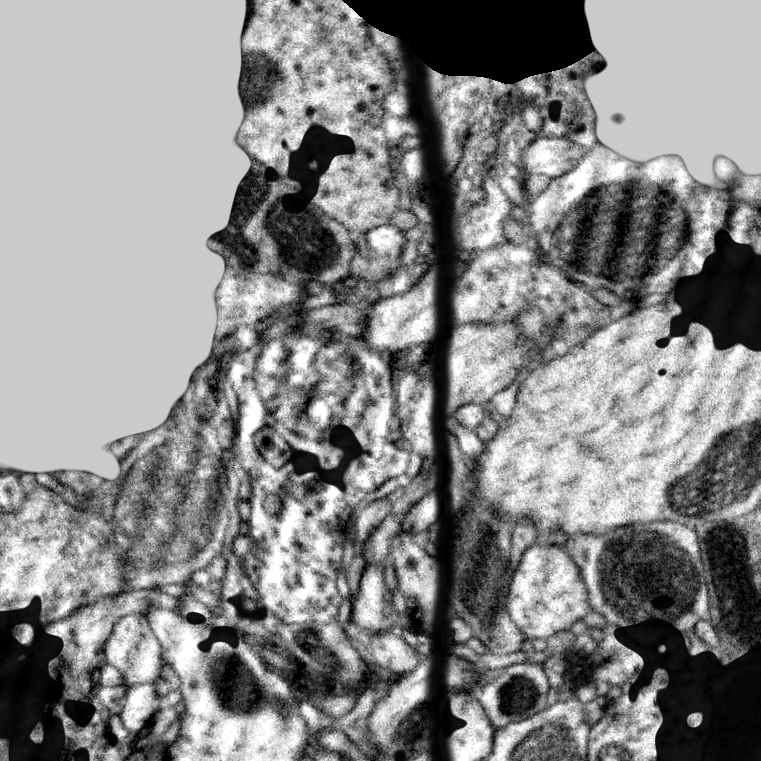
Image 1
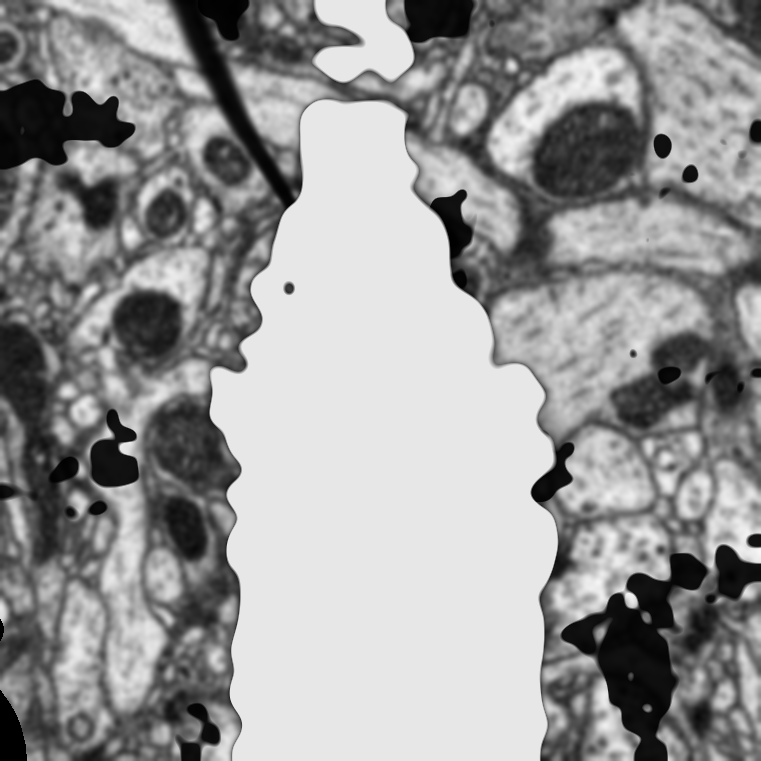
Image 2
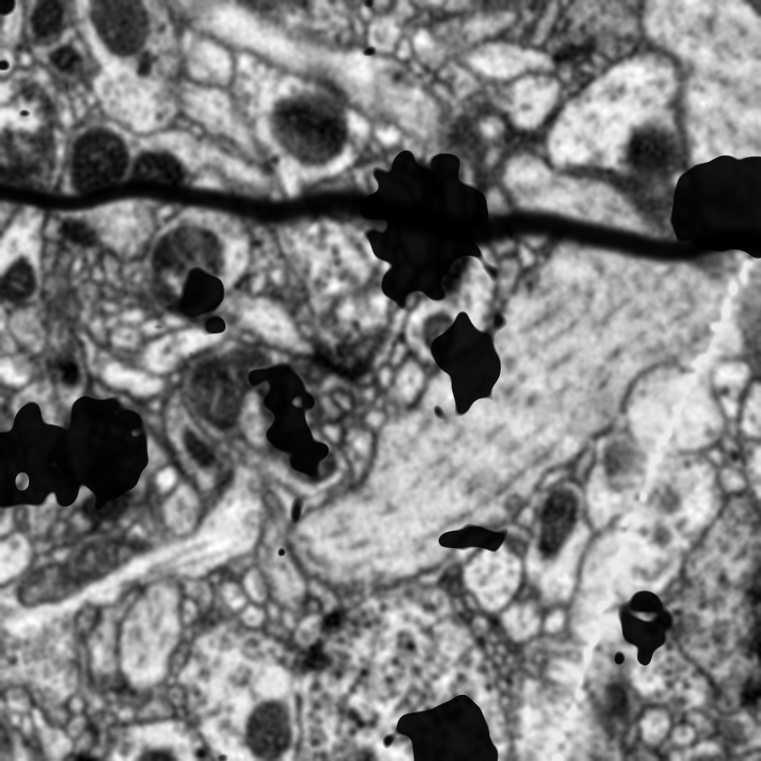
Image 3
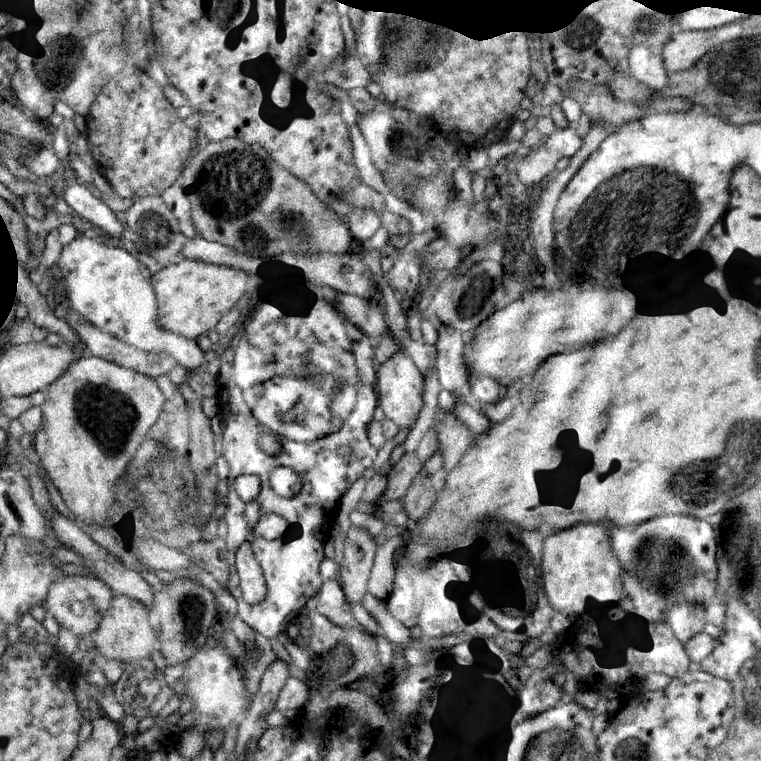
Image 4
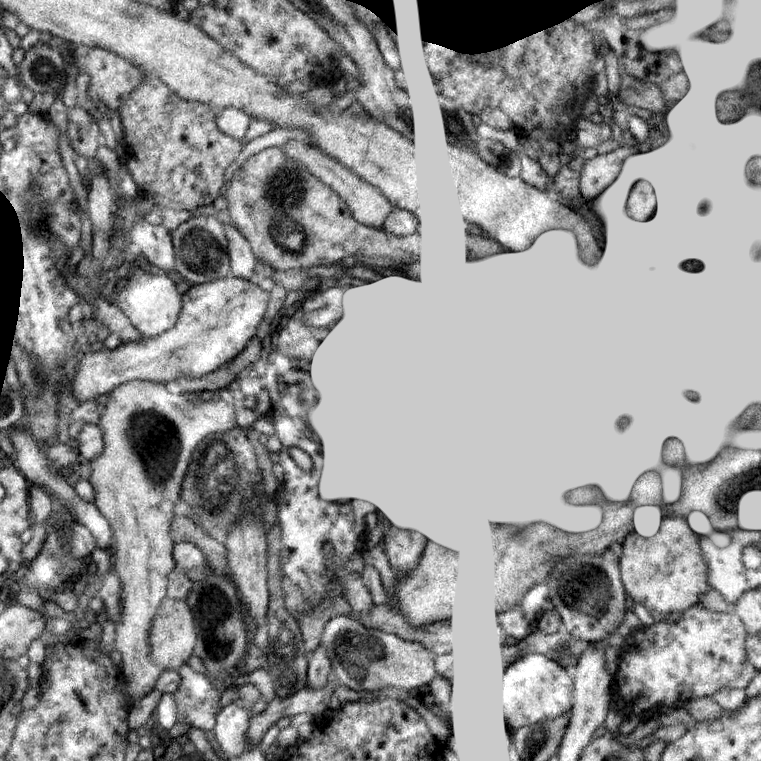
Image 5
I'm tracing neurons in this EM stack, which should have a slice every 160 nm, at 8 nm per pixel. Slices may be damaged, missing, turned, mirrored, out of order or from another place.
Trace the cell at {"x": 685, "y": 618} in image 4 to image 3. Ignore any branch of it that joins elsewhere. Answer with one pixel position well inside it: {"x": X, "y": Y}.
{"x": 757, "y": 410}

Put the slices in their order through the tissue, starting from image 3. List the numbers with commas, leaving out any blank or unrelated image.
3, 2, 5, 4, 1

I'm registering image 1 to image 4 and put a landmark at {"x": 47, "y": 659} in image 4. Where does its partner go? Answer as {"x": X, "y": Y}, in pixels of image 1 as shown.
{"x": 56, "y": 668}

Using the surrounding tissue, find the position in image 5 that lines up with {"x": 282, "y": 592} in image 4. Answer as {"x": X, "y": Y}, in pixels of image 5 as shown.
{"x": 321, "y": 606}

